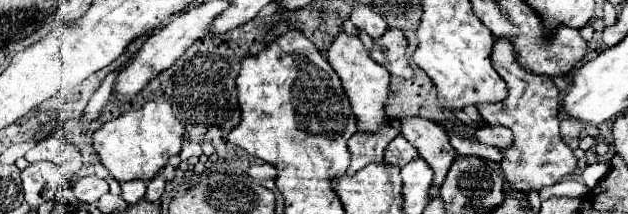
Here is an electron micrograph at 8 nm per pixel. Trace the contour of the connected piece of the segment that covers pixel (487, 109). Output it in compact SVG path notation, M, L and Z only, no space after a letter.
M496 39L492 51L492 63L498 75L508 85L508 97L502 103L482 105L478 111L486 119L488 125L502 125L512 129L514 143L508 149L502 149L504 161L500 163L506 181L510 183L512 191L530 193L540 191L546 185L554 185L566 175L570 175L576 167L576 157L572 149L562 141L558 133L558 89L550 77L532 75L516 63L516 55L512 43L506 39Z

